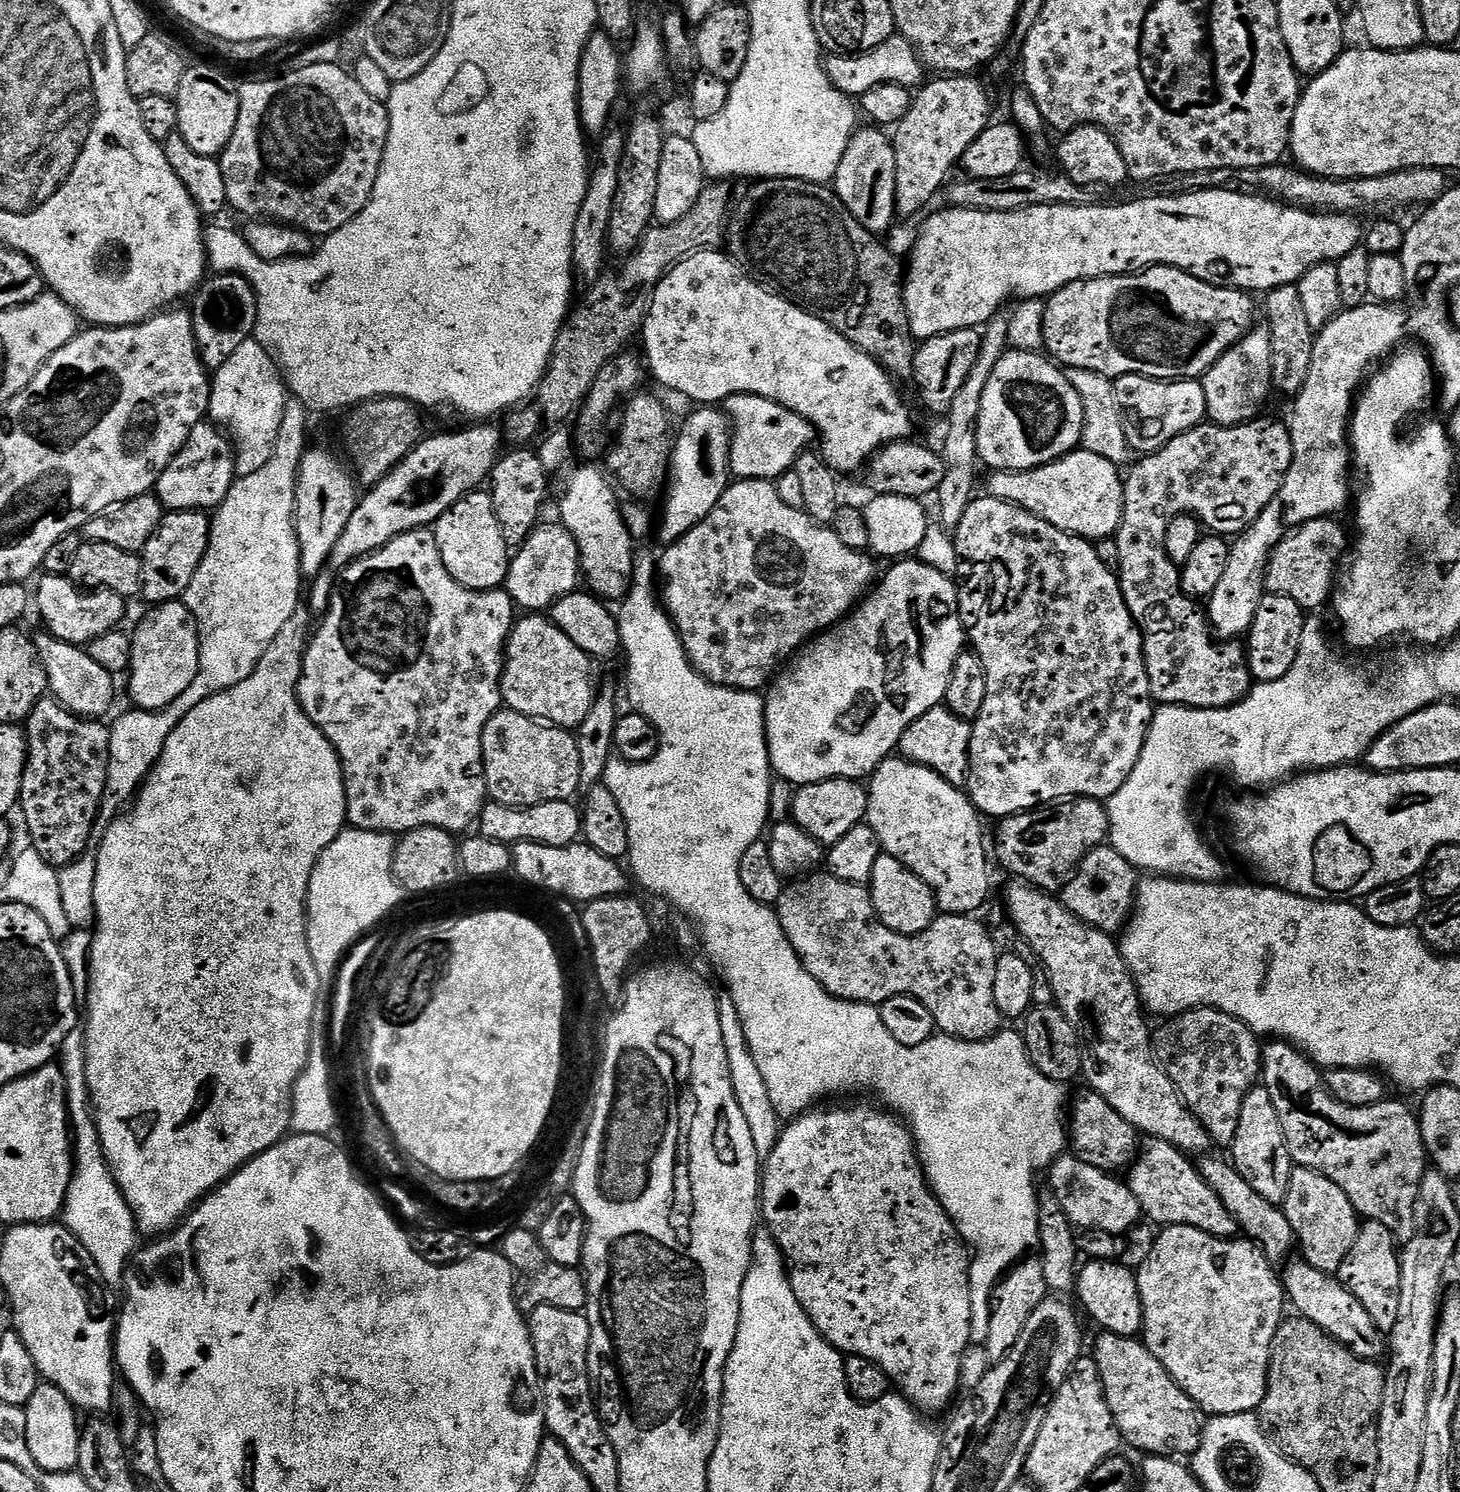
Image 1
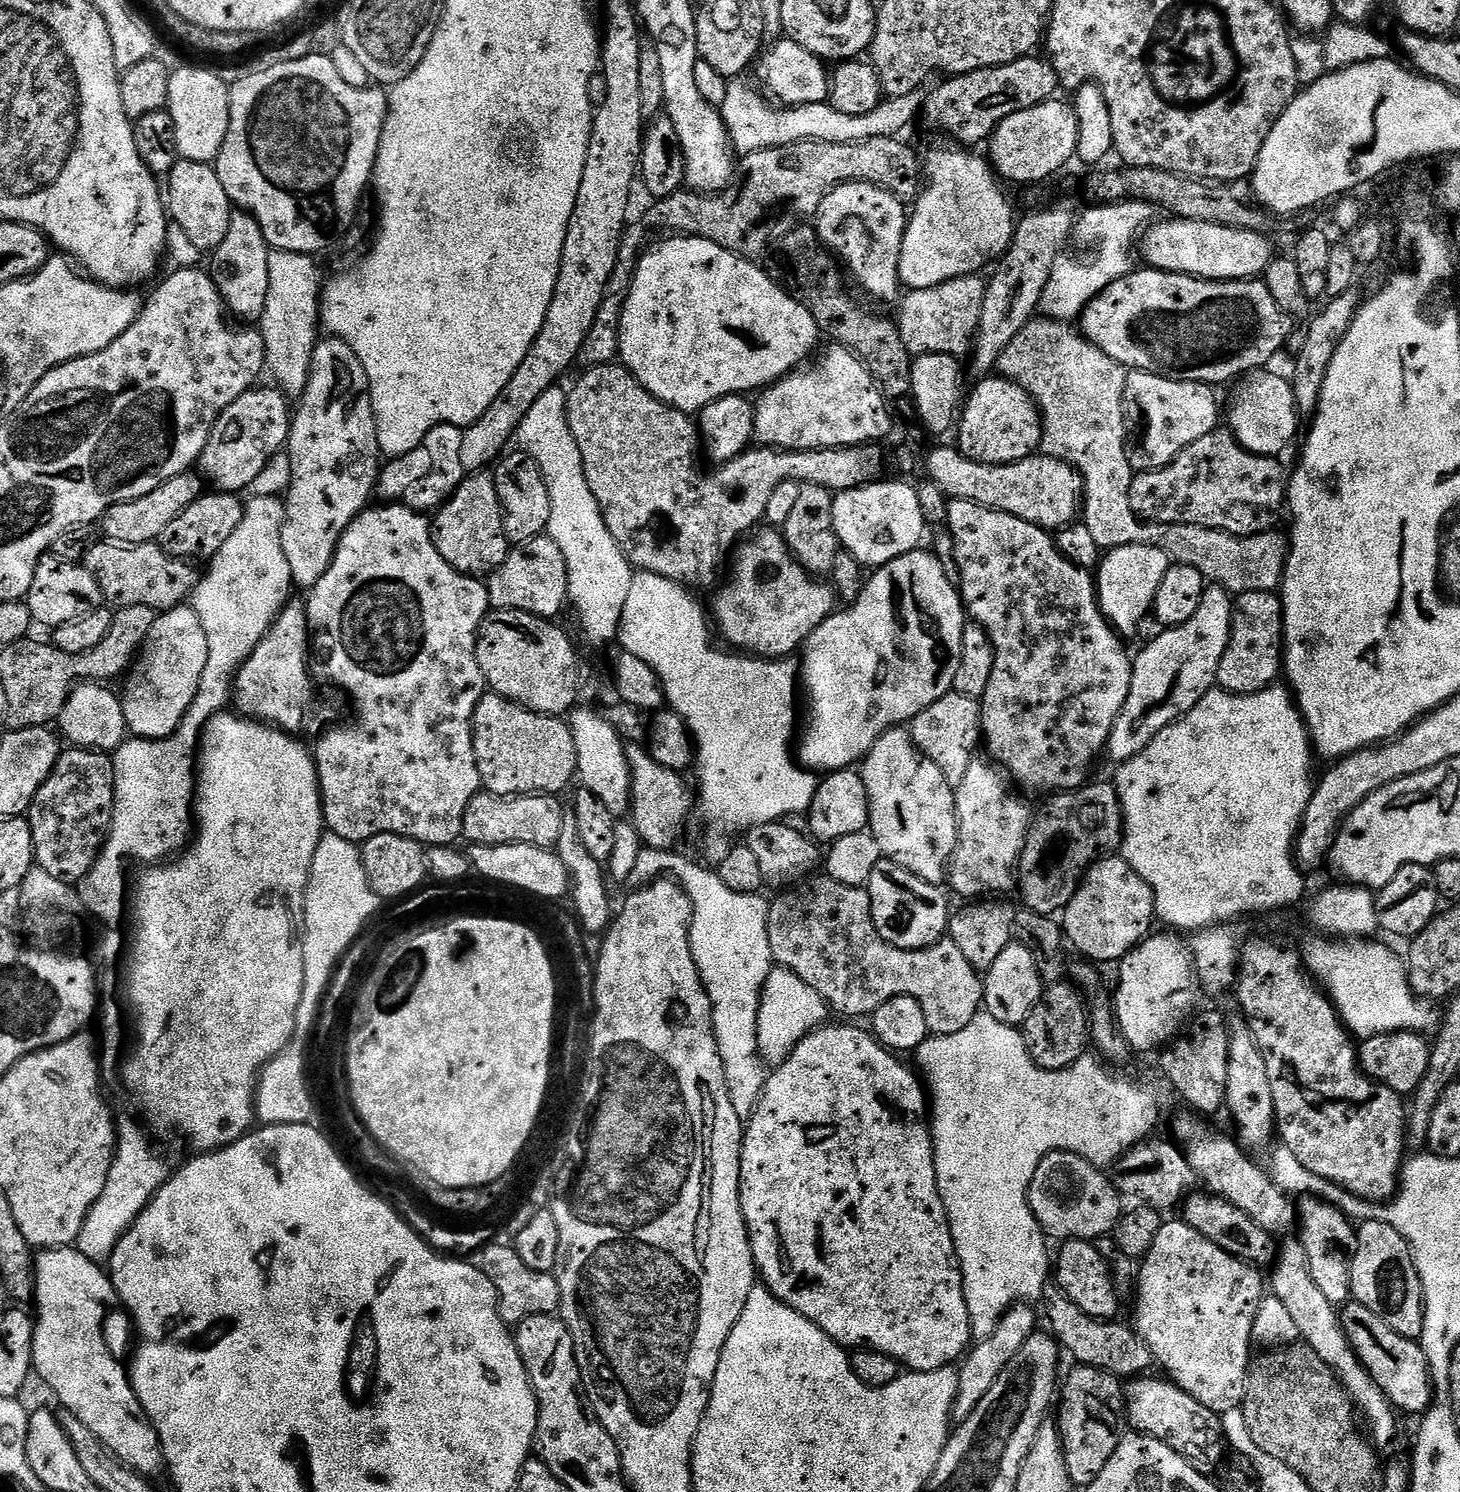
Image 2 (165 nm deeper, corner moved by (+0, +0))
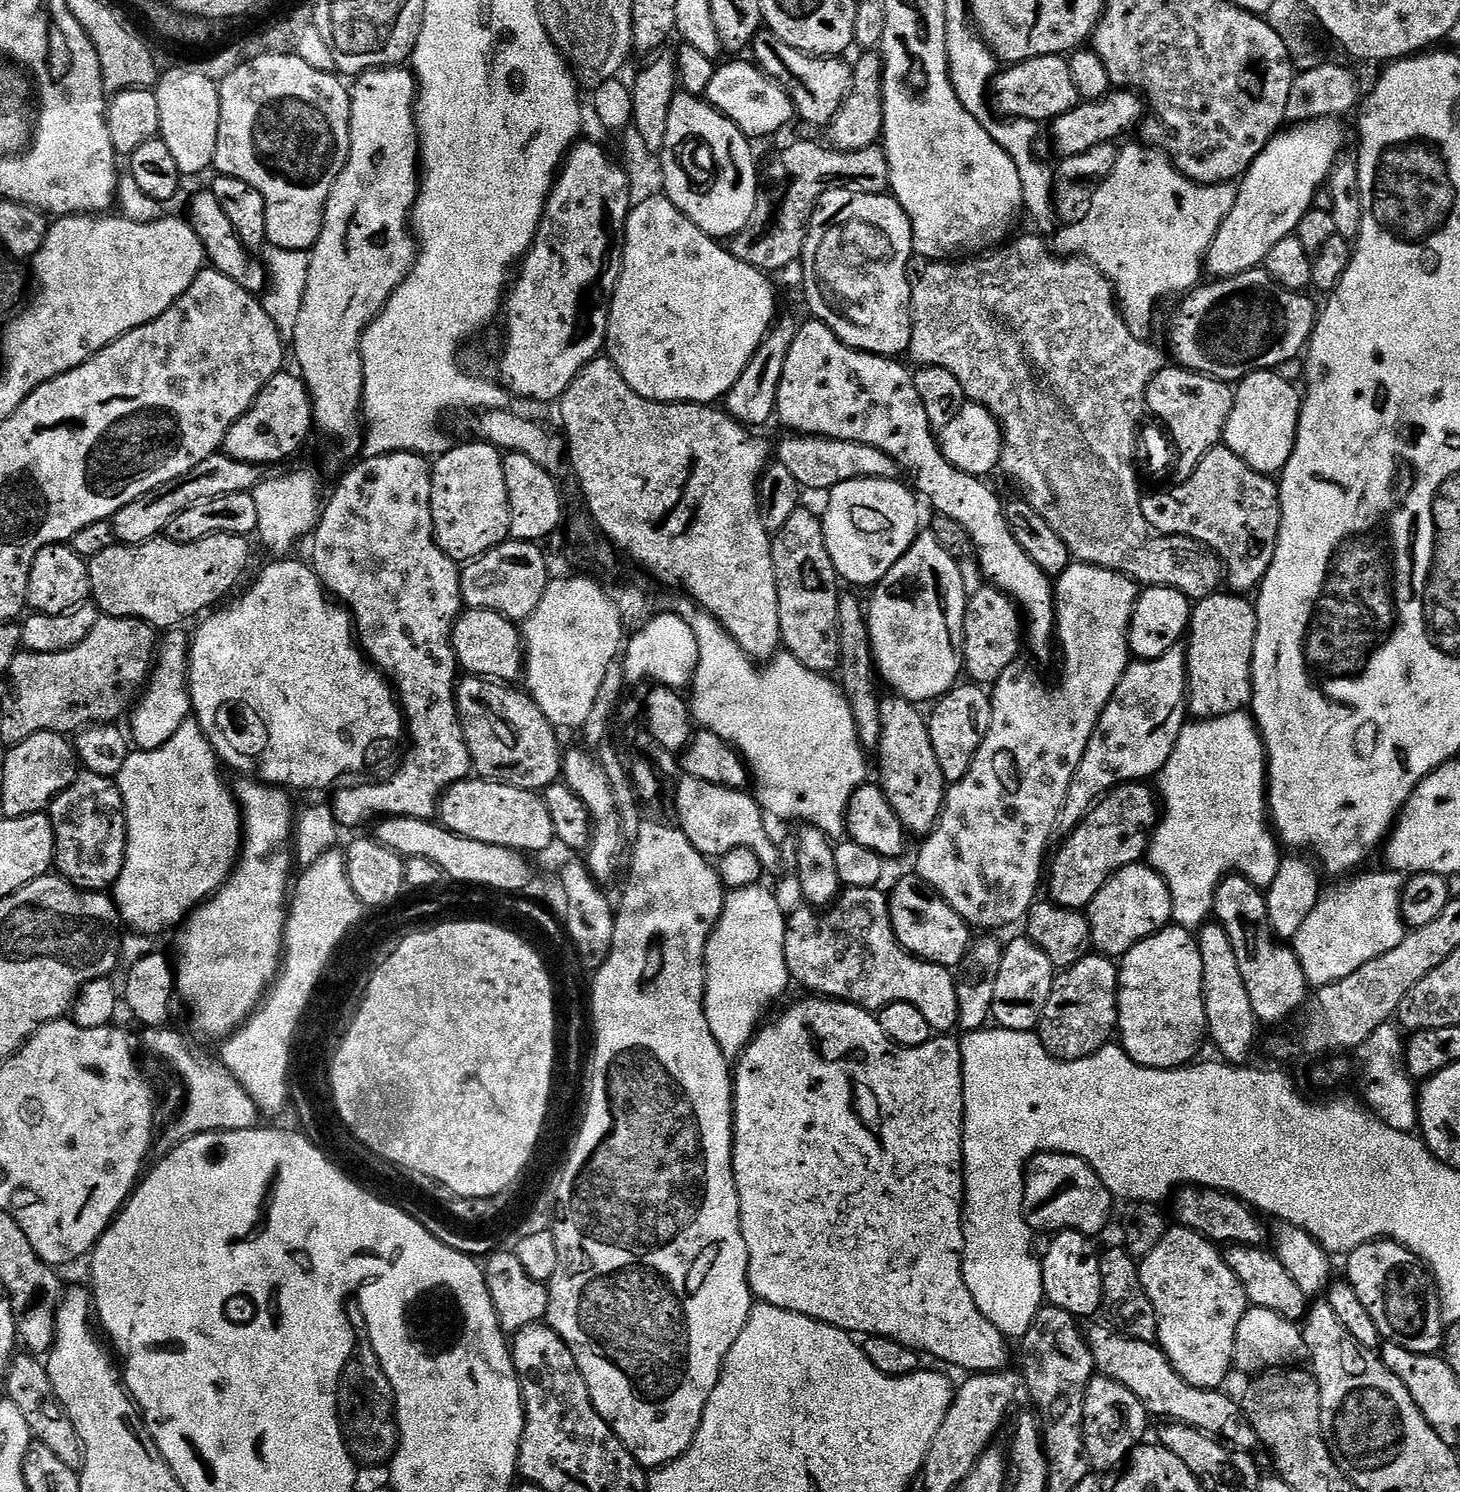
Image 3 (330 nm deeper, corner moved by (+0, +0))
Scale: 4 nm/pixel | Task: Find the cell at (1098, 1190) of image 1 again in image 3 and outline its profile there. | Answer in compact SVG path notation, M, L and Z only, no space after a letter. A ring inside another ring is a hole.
M1040 1152L1027 1161L1022 1193L1022 1220L1033 1233L1081 1232L1084 1236L1096 1238L1112 1216L1112 1204L1114 1205L1114 1197L1106 1190L1096 1171L1081 1156L1067 1156L1061 1152Z

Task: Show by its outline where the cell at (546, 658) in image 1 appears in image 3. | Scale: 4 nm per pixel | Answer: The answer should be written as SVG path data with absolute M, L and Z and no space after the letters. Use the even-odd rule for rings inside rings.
M481 608L461 611L452 628L452 649L457 665L469 676L483 676L485 680L497 682L516 682L524 671L521 633L513 621L497 612Z

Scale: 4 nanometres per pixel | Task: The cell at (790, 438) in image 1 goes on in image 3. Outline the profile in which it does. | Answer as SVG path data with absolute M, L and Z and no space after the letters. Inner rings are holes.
M808 318L805 324L801 323L796 329L796 337L794 342L790 346L790 354L786 354L786 366L782 370L782 382L778 386L778 398L776 399L776 414L775 419L781 420L782 423L788 427L787 431L792 434L799 434L801 436L824 436L828 440L845 440L846 442L858 442L859 444L869 444L870 446L877 448L889 456L896 465L901 469L904 468L908 472L912 472L912 476L916 479L914 488L921 497L925 496L926 499L932 503L932 508L936 511L936 514L943 514L947 519L953 520L958 526L962 526L962 530L968 535L968 539L972 541L972 547L974 549L974 560L980 563L980 572L985 576L987 583L998 589L1000 592L1005 592L1016 605L1017 609L1022 613L1023 619L1026 621L1026 644L1032 647L1032 652L1040 660L1048 660L1054 656L1054 637L1056 634L1056 597L1054 595L1053 581L1045 574L1042 569L1037 566L1031 558L1028 557L1026 552L1022 550L1022 546L1018 546L1018 542L1014 538L1014 534L1008 526L1008 520L1004 517L1004 504L1002 500L999 500L990 489L987 488L985 481L979 476L971 476L966 474L962 470L958 470L954 467L948 459L940 453L940 446L937 437L934 435L934 430L929 426L926 414L922 410L922 402L918 398L918 390L914 390L914 382L912 381L913 373L907 372L906 369L900 365L901 361L896 358L889 358L887 356L872 356L868 352L859 352L856 348L846 346L840 341L835 334L826 327L821 320L815 318Z

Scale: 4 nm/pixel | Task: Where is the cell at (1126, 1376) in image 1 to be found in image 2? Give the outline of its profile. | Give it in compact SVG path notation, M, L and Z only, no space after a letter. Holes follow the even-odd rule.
M1152 1374L1129 1379L1123 1385L1122 1395L1126 1424L1131 1431L1140 1432L1150 1438L1158 1438L1158 1442L1170 1446L1170 1450L1186 1458L1186 1462L1199 1472L1207 1473L1208 1468L1219 1466L1225 1452L1222 1447L1224 1425L1214 1410L1190 1398L1186 1390L1179 1388L1171 1380L1167 1378L1155 1380Z

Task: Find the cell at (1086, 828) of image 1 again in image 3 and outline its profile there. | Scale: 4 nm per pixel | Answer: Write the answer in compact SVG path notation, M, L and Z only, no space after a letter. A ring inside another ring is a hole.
M1133 782L1112 789L1088 809L1088 813L1074 831L1067 833L1065 840L1068 841L1057 850L1056 857L1054 852L1046 872L1047 899L1051 903L1062 908L1087 909L1094 894L1098 894L1098 890L1106 886L1106 882L1113 874L1131 864L1139 864L1147 857L1150 833L1158 823L1158 796L1153 789L1151 792L1148 786L1144 782Z

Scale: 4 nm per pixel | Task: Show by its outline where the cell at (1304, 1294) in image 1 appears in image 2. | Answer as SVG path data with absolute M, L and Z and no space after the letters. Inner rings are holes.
M1349 1302L1339 1309L1340 1326L1362 1366L1378 1382L1382 1394L1392 1403L1392 1407L1404 1412L1423 1414L1432 1407L1434 1393L1432 1390L1432 1373L1428 1370L1426 1354L1422 1354L1419 1343L1394 1334L1378 1314L1370 1314L1366 1306Z

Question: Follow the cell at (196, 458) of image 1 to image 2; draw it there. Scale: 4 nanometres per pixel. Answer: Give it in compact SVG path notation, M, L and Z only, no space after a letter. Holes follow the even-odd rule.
M275 386L260 387L243 392L237 400L230 402L230 406L226 406L226 410L214 422L210 438L198 461L203 479L213 489L243 493L256 482L258 474L263 473L263 468L270 460L285 451L288 432L292 429L293 413L290 408L288 412L290 401Z

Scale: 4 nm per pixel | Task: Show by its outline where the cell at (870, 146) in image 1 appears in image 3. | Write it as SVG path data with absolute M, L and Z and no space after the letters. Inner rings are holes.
M845 188L842 190L830 190L826 194L822 194L822 198L816 204L814 211L812 211L812 217L808 223L802 257L804 284L808 287L804 292L804 296L808 299L809 306L812 307L811 315L815 319L821 320L843 344L856 348L859 352L868 352L872 356L887 356L889 358L903 357L908 351L910 338L912 337L912 280L908 276L908 263L911 260L914 260L914 253L912 251L910 218L906 214L906 210L902 210L902 206L896 201L895 196L891 194L875 196L865 192L851 192Z

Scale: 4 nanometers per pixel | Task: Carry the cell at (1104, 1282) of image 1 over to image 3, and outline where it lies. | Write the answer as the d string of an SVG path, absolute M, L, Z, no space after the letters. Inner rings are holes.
M1057 1232L1051 1237L1052 1240L1042 1252L1042 1282L1044 1283L1044 1299L1053 1308L1066 1310L1071 1316L1083 1318L1083 1316L1095 1317L1100 1310L1102 1302L1102 1270L1100 1269L1101 1253L1096 1252L1096 1248L1089 1237L1084 1236L1081 1232Z

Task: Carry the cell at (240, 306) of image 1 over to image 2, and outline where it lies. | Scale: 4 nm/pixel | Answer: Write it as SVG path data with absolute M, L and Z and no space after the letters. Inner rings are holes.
M233 211L230 230L226 230L222 246L218 246L215 252L211 253L210 275L214 286L218 286L220 296L224 299L227 315L233 321L241 320L236 321L241 325L259 325L266 310L266 290L270 290L269 251L266 238L262 234L262 226L258 226L251 212Z

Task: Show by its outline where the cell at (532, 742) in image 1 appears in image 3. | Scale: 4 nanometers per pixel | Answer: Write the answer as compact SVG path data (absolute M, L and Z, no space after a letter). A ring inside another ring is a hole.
M465 675L456 685L456 714L464 727L464 741L470 750L472 767L481 780L493 780L499 784L518 786L522 790L539 793L557 783L562 776L562 747L557 729L538 710L527 691L504 682L485 680L483 676Z

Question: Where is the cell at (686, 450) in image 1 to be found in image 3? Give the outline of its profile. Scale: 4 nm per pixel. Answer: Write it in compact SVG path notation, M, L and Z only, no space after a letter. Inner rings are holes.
M777 319L771 332L761 342L760 349L754 354L754 358L742 370L738 382L723 397L722 404L729 416L737 424L743 424L749 430L760 430L764 423L770 421L776 414L776 399L778 398L778 386L782 382L782 370L786 366L786 354L790 354L790 346L796 337L797 321Z

